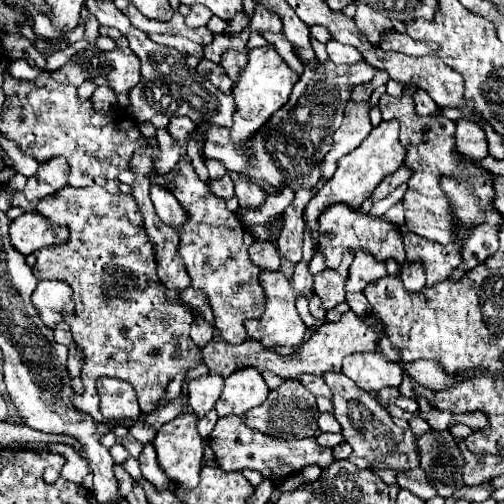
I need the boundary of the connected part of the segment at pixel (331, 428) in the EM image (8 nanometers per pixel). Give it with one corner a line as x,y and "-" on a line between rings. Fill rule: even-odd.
323,412
319,416
319,430
321,432
339,432
339,424
331,412

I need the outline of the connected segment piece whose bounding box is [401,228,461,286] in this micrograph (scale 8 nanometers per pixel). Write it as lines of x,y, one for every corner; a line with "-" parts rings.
401,228
401,234
405,236
405,252
407,260
411,262
423,262
427,268
427,286
433,286
437,282
443,282
451,276
451,272
459,266
459,246
457,244
435,244
433,240
413,238
413,234
407,228

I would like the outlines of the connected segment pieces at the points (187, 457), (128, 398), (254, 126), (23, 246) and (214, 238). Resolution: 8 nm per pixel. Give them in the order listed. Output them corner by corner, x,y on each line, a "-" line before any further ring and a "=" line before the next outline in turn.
179,414
175,420
163,424
153,440
157,450
157,460
161,470
169,476
169,480
179,482
183,488
195,488
199,484
201,470
201,436
197,432
197,416
195,414
=
103,378
97,384
101,406
99,412
107,420
119,420
119,418
137,418
141,414
135,390
131,384
115,378
=
265,44
263,48
253,48
249,52
247,68
243,68
241,78
233,88
237,112
233,116
235,124
231,128
231,138
239,144
251,140
251,134
263,128
263,124
267,122
267,116
271,116
271,112
277,112
283,104
287,104
289,94
293,86
297,84
297,80
299,80
299,74
287,66
287,62
277,54
277,50
271,44
=
25,212
11,224
11,242
21,254
33,254
45,246
67,244
69,230
53,224
39,212
=
185,158
177,162
177,168
179,174
167,184
167,190
175,194
181,208
189,206
189,220
177,228
179,254
191,284
201,288
211,302
217,332
229,344
243,344
243,340
247,340
247,330
243,326
245,318
259,318
265,310
265,290
259,280
261,268
251,262
247,246
243,244
245,228
235,214
225,208
225,200
215,200
215,196
207,192
207,184
197,178
193,166

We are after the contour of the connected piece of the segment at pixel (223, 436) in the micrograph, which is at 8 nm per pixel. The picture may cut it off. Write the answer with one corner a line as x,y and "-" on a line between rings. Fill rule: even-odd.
239,416
219,418
210,439
208,443
218,458
220,468
225,471
253,468
253,470
261,472
267,480
271,480
273,484
287,480
289,476
293,476
295,472
303,470
309,464
327,468
327,464
333,462
331,448
319,446
315,436
305,438
305,440
279,440
273,436
263,436
261,432
251,432
251,428
247,428
243,424
243,418
239,418
-
233,436
241,436
241,438
233,438

